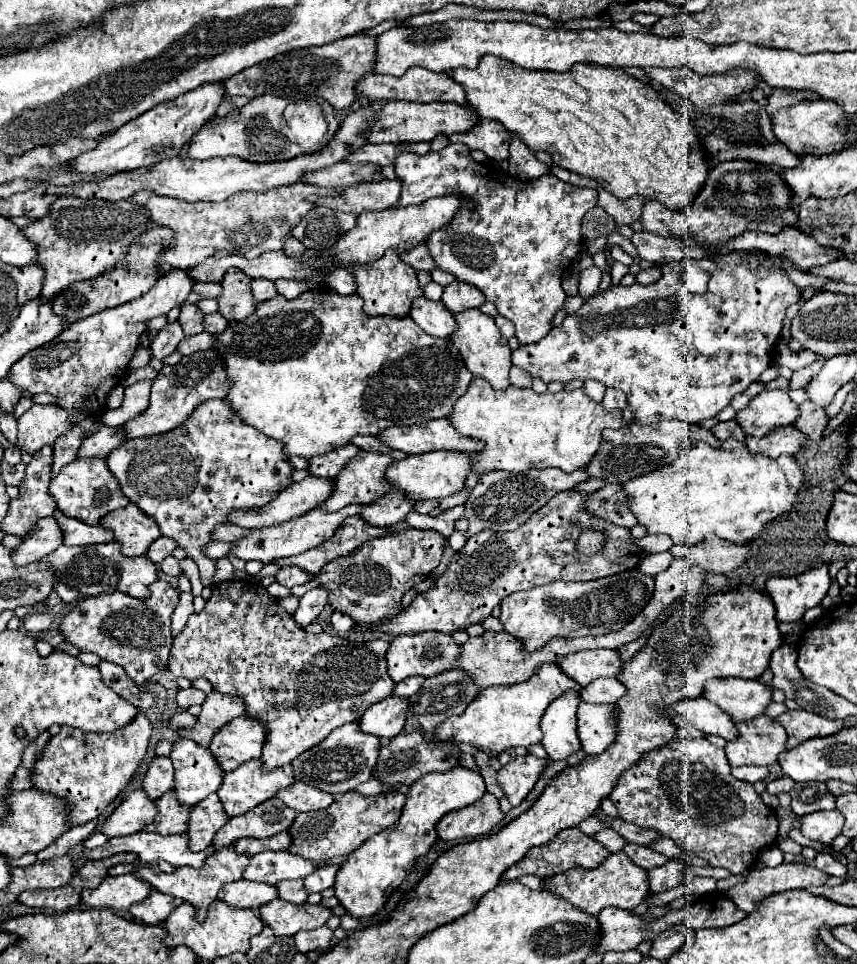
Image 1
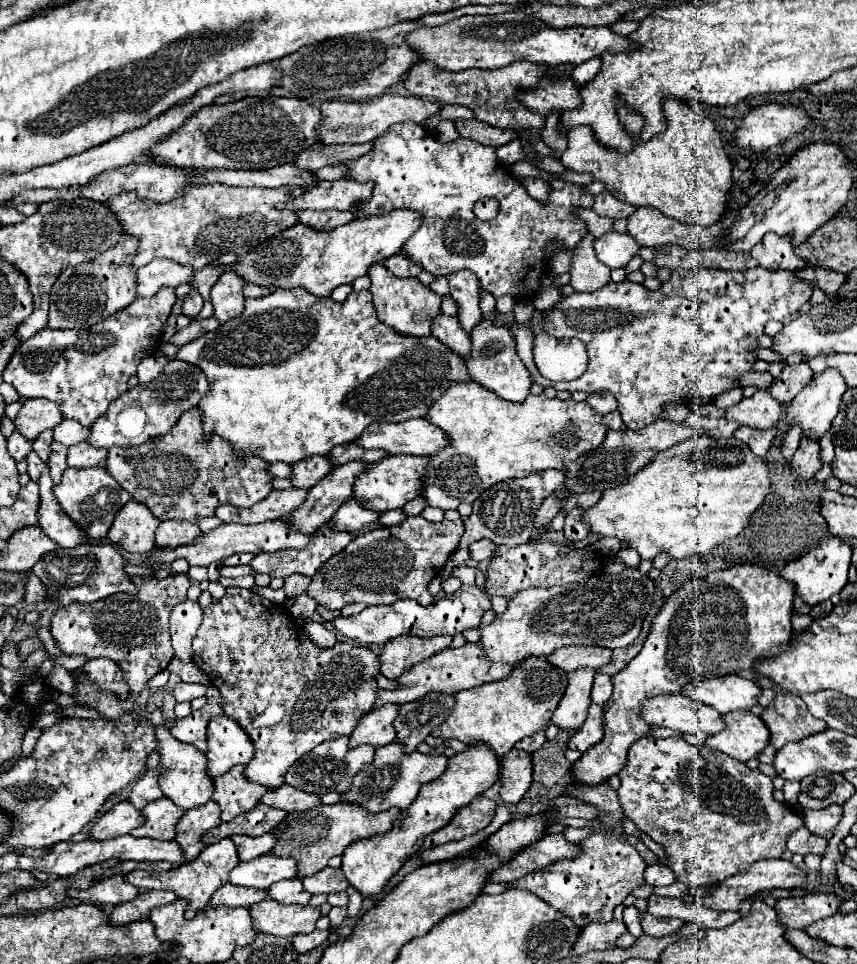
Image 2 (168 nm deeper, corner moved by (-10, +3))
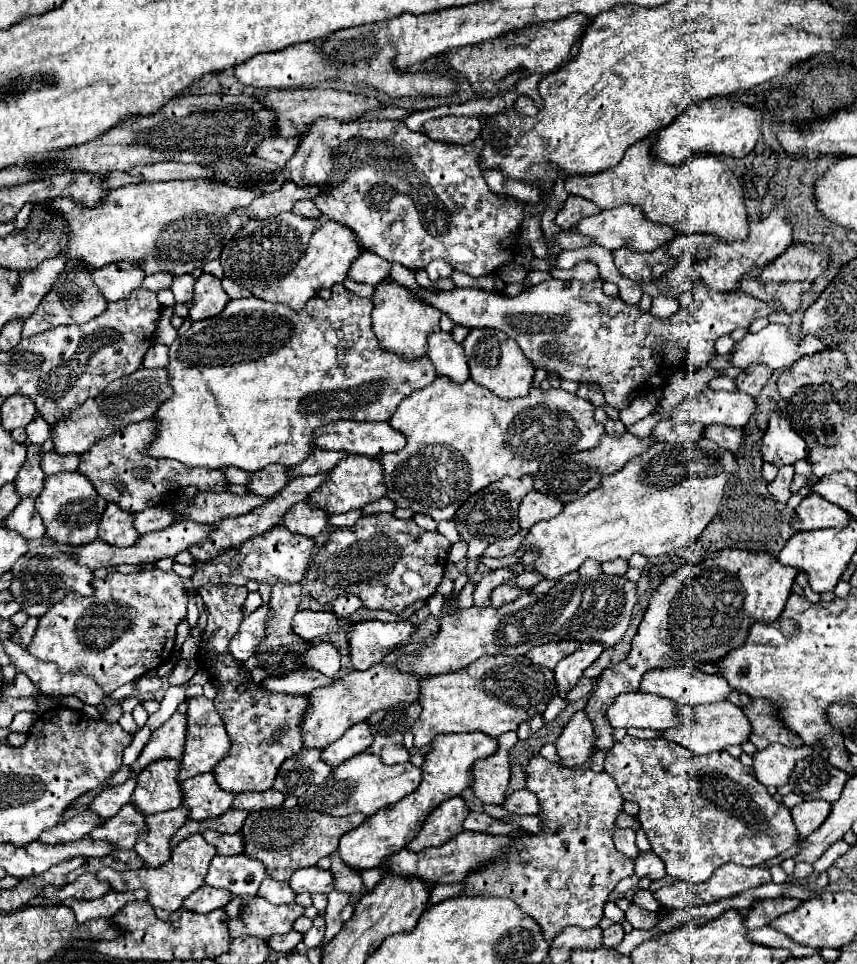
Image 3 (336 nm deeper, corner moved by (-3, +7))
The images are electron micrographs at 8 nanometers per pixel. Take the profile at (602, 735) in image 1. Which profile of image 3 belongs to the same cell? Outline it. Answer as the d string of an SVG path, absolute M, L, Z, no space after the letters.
M579 710L571 716L555 746L561 764L569 768L583 766L595 754L595 732L589 718L585 716L585 710Z

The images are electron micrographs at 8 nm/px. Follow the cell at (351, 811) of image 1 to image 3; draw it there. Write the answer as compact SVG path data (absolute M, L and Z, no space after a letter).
M301 806L295 808L271 808L271 810L261 810L261 812L251 812L251 816L245 820L245 826L241 830L241 834L245 836L245 856L253 856L257 860L261 860L267 868L269 874L275 880L289 880L291 874L299 868L307 868L307 866L315 866L323 856L329 856L331 852L337 850L339 838L343 834L347 834L349 830L357 828L359 824L363 824L367 820L365 814L353 814L353 816L327 816L323 812L313 812Z

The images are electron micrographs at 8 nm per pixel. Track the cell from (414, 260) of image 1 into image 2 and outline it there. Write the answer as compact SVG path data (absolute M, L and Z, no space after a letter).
M402 254L390 256L388 260L382 262L382 266L388 268L394 276L400 276L400 278L414 278L414 276L418 276L418 274L422 272L420 266L412 264L412 262L410 262L406 256L402 256Z

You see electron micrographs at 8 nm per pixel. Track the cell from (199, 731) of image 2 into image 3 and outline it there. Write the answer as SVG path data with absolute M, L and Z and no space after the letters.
M175 712L161 728L157 728L151 734L151 740L143 748L137 762L131 766L133 772L141 772L145 766L149 766L155 760L161 758L175 758L181 760L187 740L187 714Z

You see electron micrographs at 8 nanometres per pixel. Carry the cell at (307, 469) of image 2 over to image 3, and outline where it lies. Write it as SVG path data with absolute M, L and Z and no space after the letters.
M273 464L273 466L261 468L253 474L247 488L253 494L261 494L261 496L269 496L269 498L277 496L291 482L289 470L291 468L287 468L283 464Z

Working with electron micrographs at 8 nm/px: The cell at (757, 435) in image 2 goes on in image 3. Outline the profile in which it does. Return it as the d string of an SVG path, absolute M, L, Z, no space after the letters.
M713 424L709 428L705 428L705 436L715 440L721 448L727 448L731 452L737 452L741 442L743 442L743 428L733 428L733 426L725 426L725 424Z

